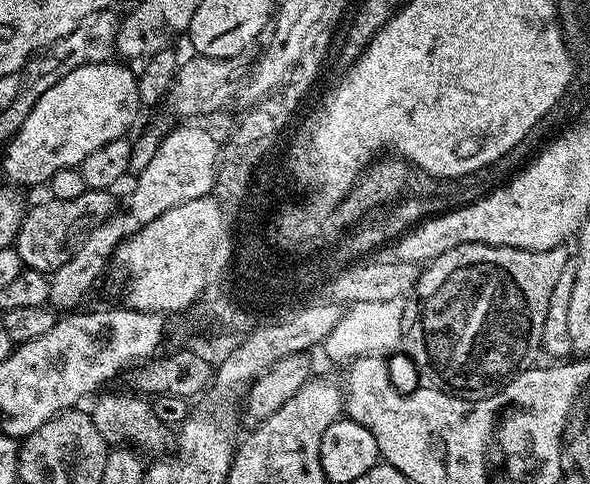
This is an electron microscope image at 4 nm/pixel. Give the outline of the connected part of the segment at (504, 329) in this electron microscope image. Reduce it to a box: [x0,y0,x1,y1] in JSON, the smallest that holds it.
[402,243,571,401]

